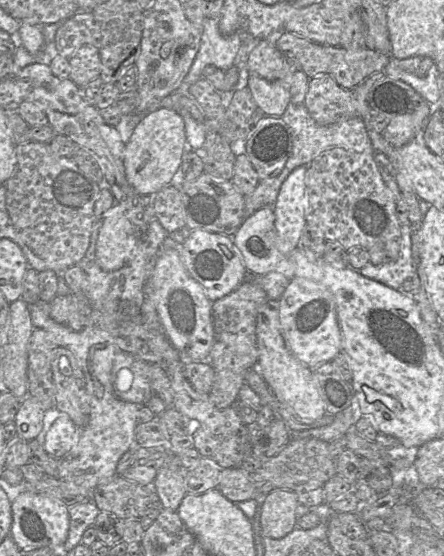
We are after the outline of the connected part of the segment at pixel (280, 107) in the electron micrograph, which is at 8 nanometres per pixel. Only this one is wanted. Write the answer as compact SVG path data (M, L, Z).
M291 62L289 74L275 81L268 81L259 75L249 75L247 87L265 115L282 117L291 103L292 77L296 69L300 68Z

